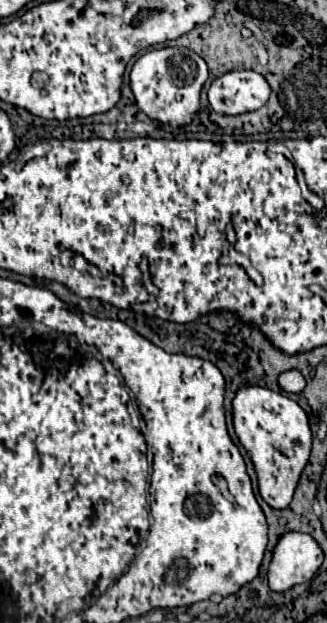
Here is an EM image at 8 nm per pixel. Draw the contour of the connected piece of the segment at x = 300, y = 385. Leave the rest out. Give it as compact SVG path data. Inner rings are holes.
M291 369L291 371L283 371L277 379L279 387L287 393L301 393L305 389L305 377L301 375L301 371Z

